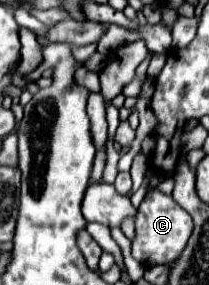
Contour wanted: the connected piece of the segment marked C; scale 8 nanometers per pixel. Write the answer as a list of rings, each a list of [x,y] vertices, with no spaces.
[[[161,190],[147,192],[143,198],[137,220],[135,220],[135,240],[133,240],[133,258],[141,262],[143,266],[155,266],[155,264],[169,264],[175,258],[181,256],[181,252],[187,246],[187,240],[193,232],[193,218],[183,210],[171,196],[165,196]]]

